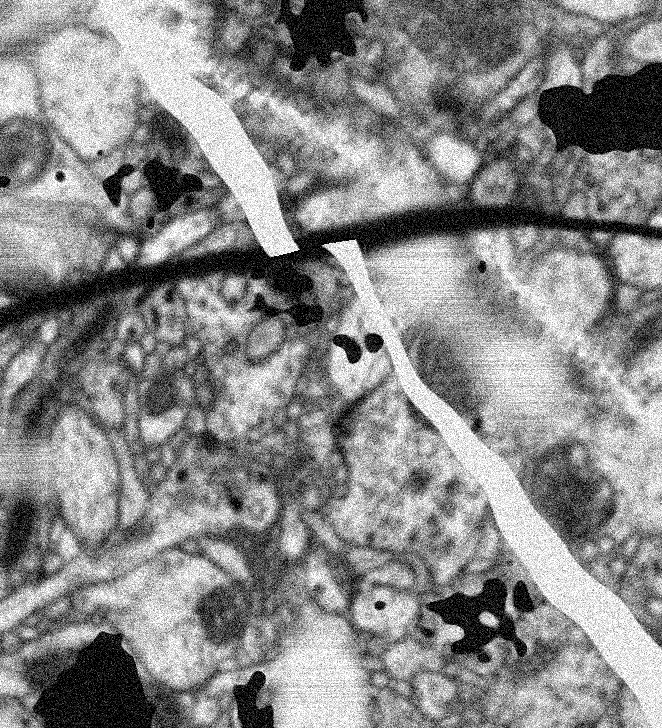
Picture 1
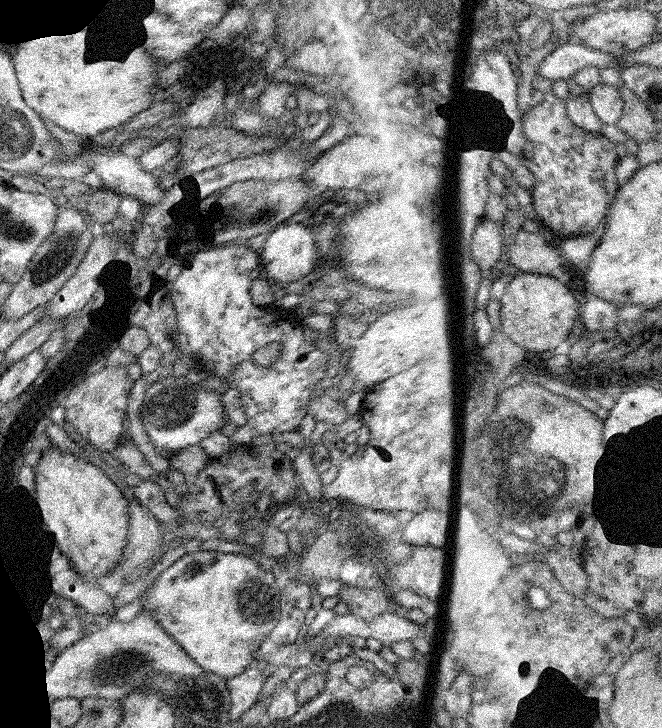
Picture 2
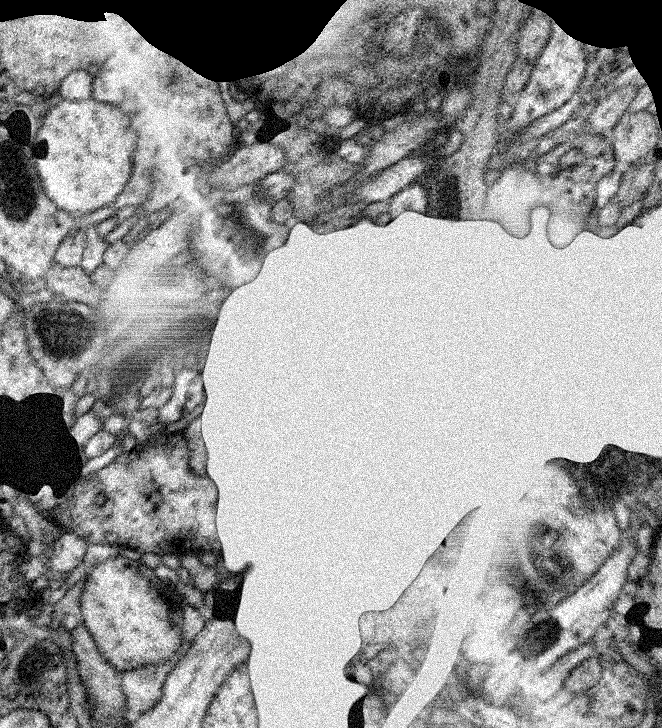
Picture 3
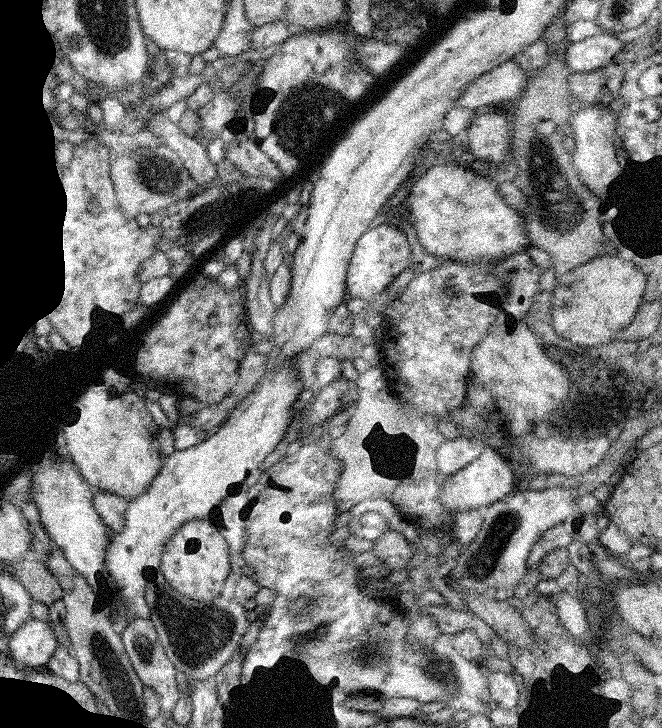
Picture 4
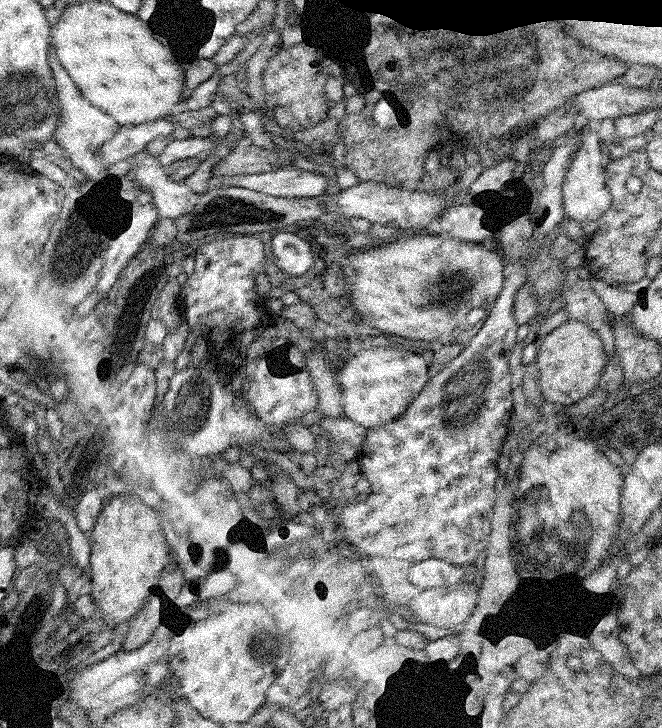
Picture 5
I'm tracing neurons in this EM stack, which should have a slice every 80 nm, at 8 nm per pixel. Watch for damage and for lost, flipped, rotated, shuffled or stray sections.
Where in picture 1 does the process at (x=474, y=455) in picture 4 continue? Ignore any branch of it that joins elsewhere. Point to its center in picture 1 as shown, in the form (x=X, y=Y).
(x=395, y=573)

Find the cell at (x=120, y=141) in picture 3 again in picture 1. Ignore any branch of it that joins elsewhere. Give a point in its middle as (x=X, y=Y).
(x=91, y=93)

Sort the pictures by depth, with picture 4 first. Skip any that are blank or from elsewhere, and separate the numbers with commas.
4, 3, 5, 2, 1

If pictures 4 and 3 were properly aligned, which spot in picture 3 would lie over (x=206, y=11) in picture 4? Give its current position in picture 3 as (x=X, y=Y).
(x=113, y=167)

